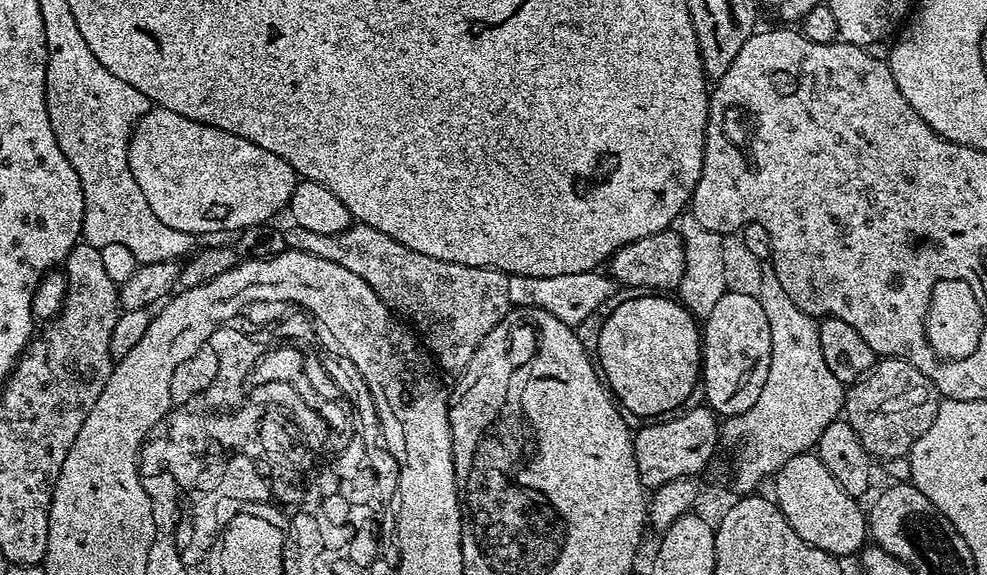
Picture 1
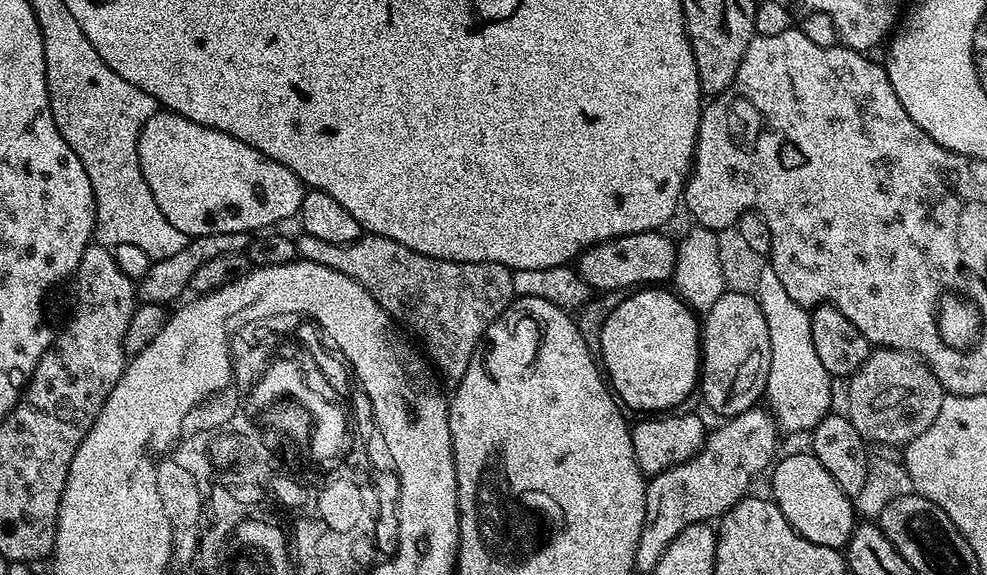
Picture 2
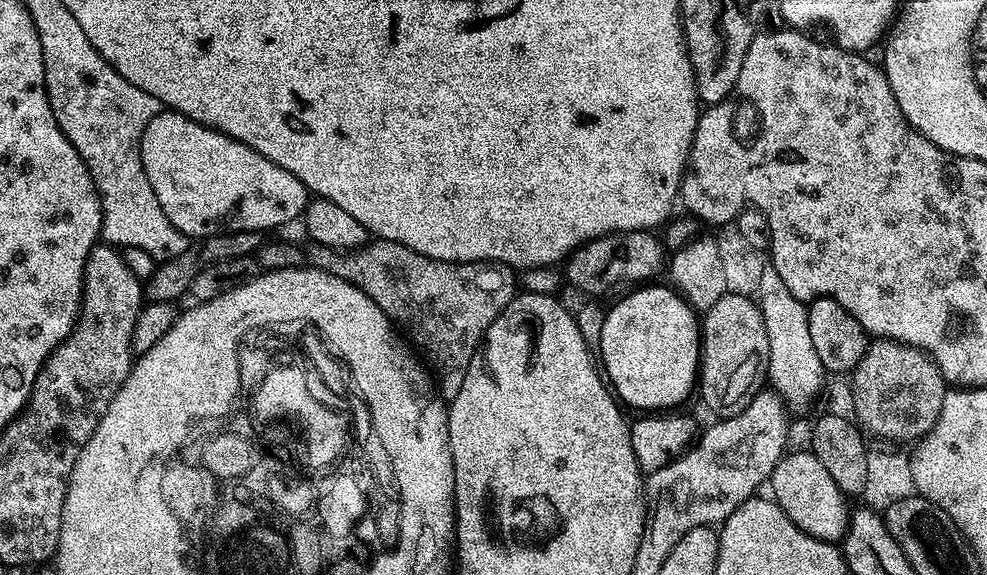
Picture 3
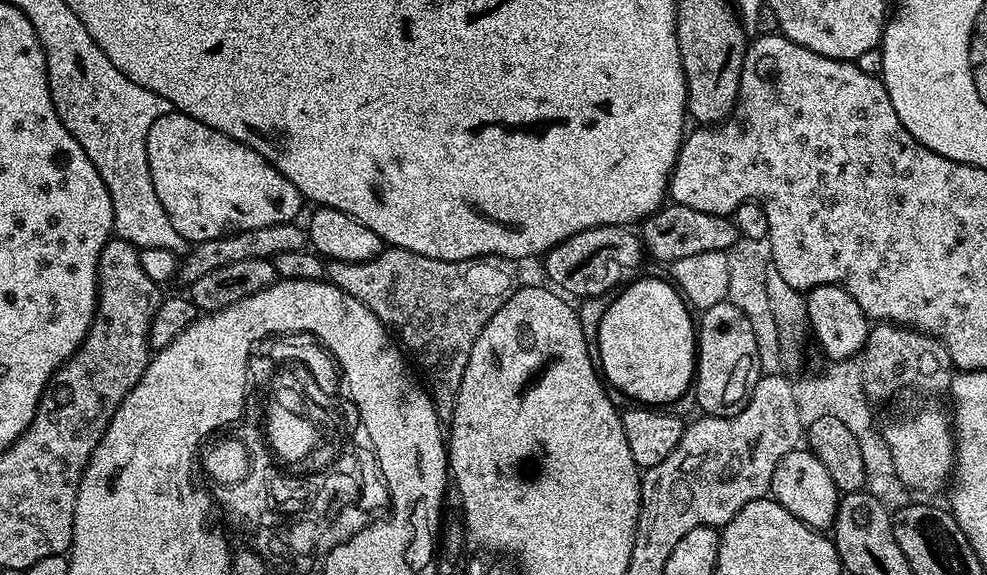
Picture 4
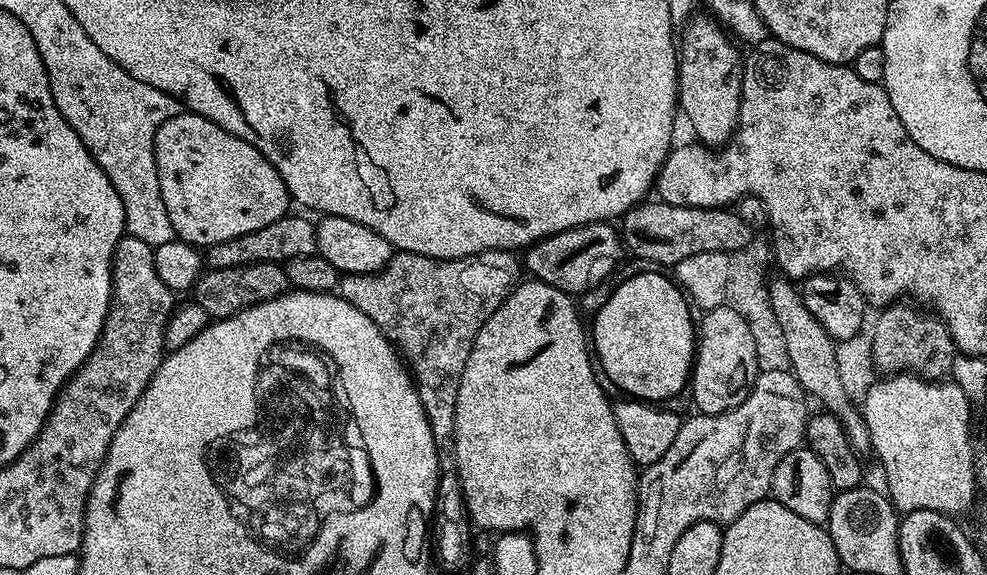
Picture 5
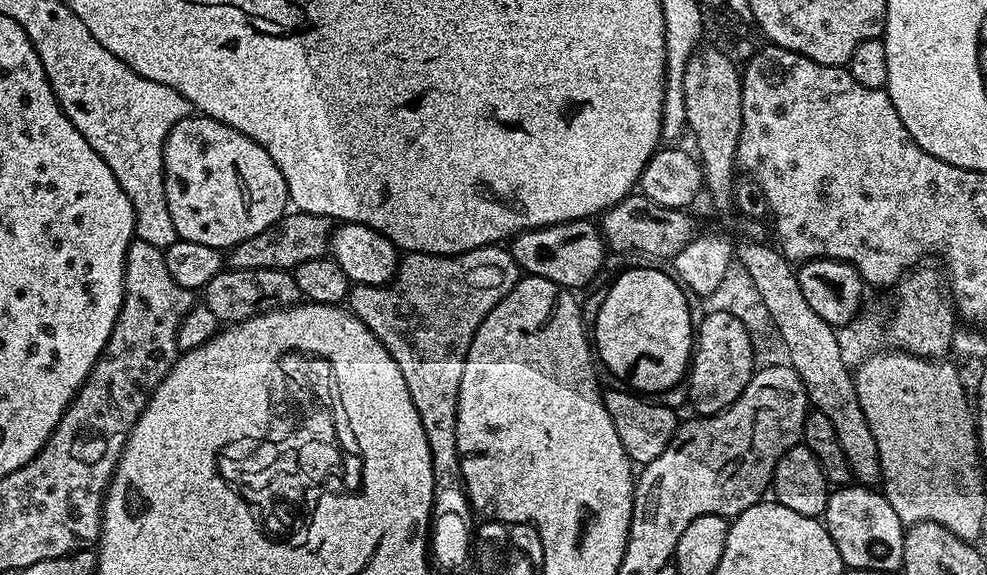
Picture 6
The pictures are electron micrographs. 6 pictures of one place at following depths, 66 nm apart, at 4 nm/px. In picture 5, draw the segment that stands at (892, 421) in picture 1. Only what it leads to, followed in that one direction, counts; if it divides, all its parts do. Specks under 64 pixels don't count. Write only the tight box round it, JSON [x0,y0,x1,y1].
[870,302,958,380]

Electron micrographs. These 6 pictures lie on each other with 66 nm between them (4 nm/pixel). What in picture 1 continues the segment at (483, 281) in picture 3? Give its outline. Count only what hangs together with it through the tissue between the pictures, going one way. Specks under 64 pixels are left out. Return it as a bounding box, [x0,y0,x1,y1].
[283,222,513,374]

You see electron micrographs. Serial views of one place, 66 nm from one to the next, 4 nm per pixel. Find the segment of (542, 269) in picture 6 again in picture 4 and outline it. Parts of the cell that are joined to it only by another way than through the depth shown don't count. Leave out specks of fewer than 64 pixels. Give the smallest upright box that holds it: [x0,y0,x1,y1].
[542,224,645,298]

